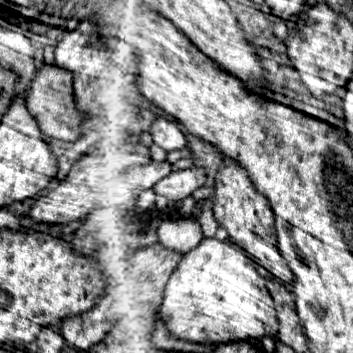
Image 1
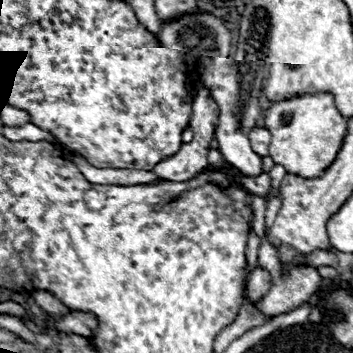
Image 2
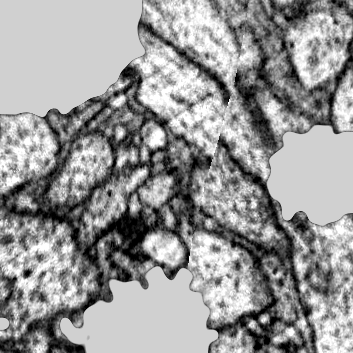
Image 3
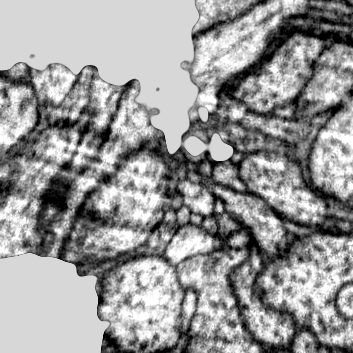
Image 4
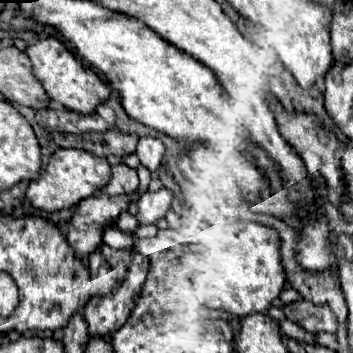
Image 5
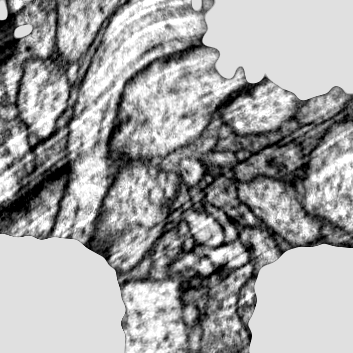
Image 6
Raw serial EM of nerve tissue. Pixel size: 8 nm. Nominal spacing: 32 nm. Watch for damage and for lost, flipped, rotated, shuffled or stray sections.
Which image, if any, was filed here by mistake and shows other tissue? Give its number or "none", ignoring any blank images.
2

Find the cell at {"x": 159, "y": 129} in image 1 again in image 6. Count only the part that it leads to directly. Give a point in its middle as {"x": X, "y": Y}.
{"x": 191, "y": 170}

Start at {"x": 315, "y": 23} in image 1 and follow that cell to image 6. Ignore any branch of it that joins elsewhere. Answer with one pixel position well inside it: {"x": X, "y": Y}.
{"x": 44, "y": 94}

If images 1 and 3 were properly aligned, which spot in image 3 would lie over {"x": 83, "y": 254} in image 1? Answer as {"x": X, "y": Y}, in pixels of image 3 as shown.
{"x": 86, "y": 241}

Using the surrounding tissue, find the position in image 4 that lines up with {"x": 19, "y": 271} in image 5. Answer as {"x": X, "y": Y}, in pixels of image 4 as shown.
{"x": 335, "y": 281}

